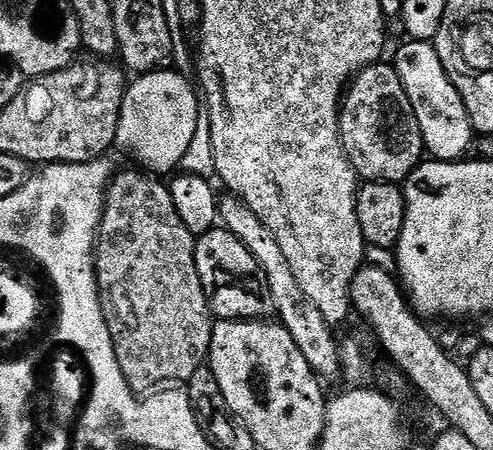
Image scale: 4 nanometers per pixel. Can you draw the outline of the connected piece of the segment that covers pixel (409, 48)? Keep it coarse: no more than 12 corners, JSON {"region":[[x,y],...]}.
{"region":[[432,42],[397,51],[399,81],[438,163],[475,143]]}

